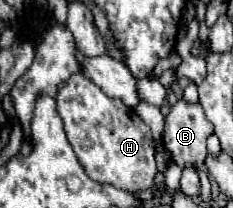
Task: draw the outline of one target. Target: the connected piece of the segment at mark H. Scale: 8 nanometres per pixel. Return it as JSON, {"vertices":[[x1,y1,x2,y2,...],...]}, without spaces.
{"vertices":[[80,72,72,74,56,94,58,114,64,122,64,132,68,142,84,168,84,172,102,184,112,184,116,188,138,192,146,190,156,174,156,160,154,160,154,138,150,126,128,108,126,104,116,98,108,98,94,82,84,78]]}

